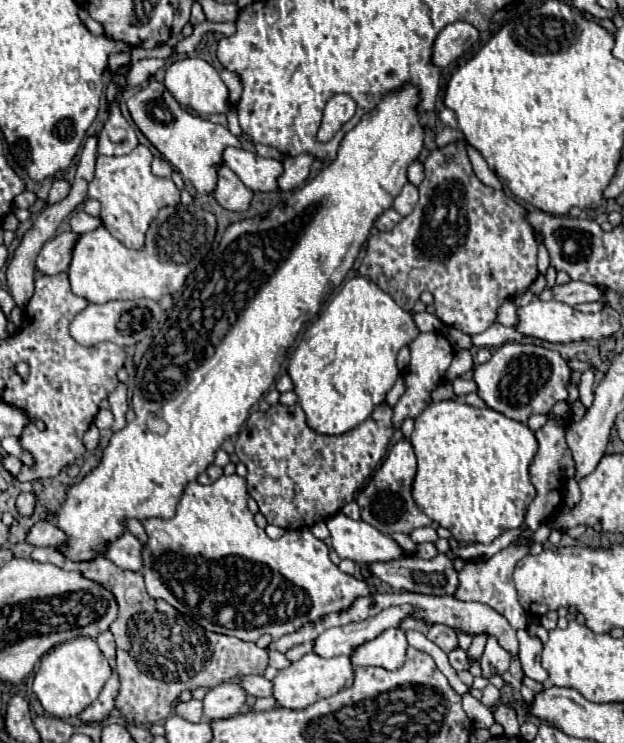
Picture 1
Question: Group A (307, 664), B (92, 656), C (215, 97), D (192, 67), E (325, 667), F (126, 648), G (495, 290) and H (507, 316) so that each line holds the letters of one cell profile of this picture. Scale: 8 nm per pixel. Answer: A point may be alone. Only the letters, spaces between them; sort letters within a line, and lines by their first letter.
A E
B
C D
F
G
H

